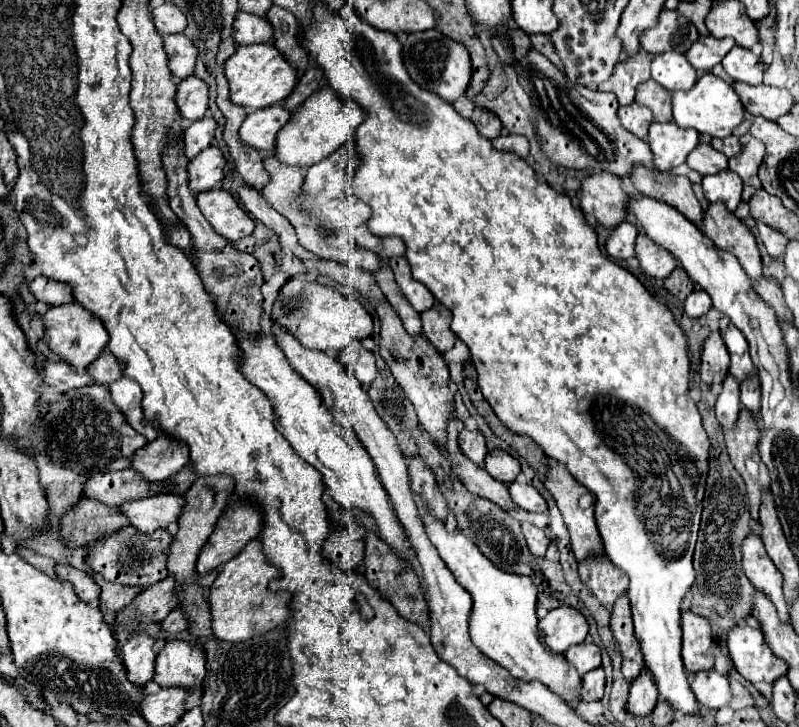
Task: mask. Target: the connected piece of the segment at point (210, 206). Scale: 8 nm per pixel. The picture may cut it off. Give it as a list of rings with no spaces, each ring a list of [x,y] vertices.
[[[209,189],[195,195],[197,205],[213,225],[213,229],[227,241],[237,241],[253,233],[253,219],[225,189]]]

